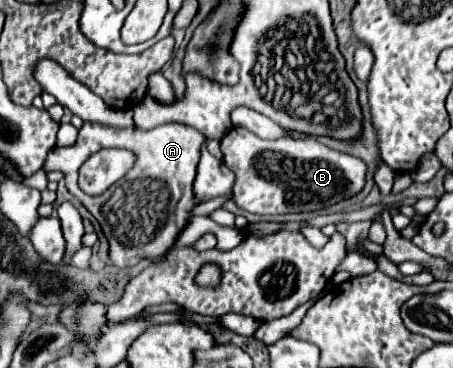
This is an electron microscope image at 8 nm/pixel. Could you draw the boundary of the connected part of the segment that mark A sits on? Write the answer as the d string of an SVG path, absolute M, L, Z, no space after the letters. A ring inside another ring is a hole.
M84 123L78 139L70 147L56 147L46 157L46 171L62 171L68 191L80 199L80 203L98 219L102 231L110 243L112 265L132 267L142 257L156 259L164 255L178 233L184 229L190 217L190 209L196 205L192 195L192 183L196 177L196 165L200 159L200 147L206 137L184 123L166 123L162 127L142 131L116 129L100 123ZM104 147L124 147L136 153L136 165L102 195L90 197L80 191L76 175L80 165L96 151Z

